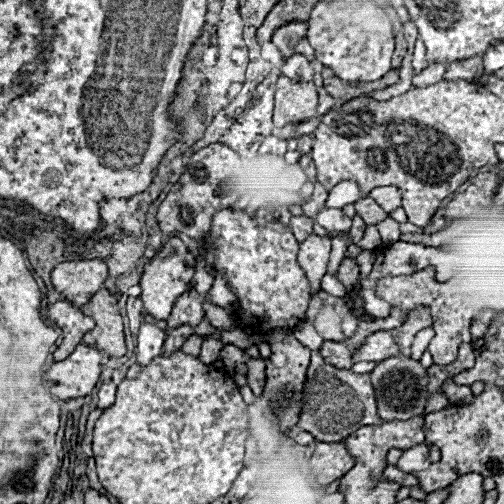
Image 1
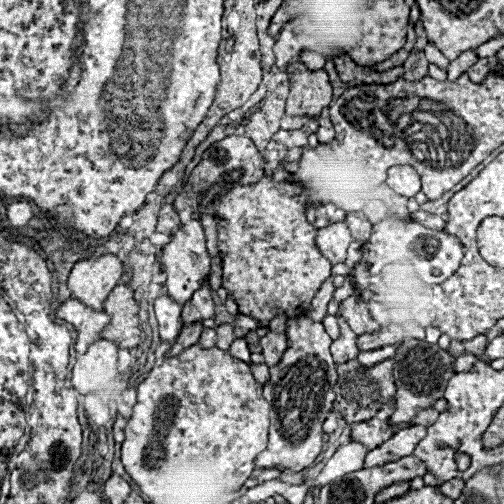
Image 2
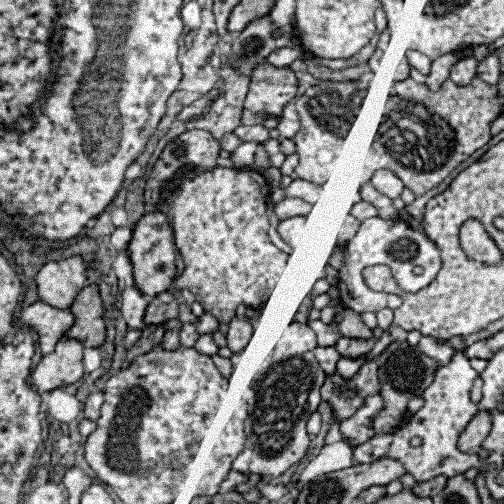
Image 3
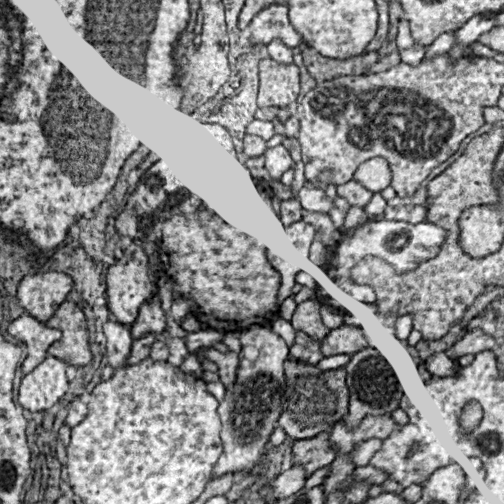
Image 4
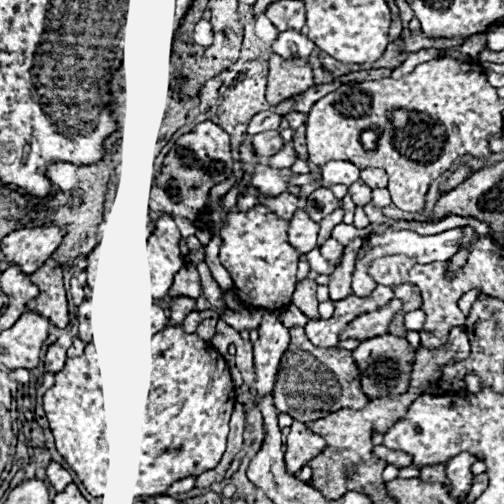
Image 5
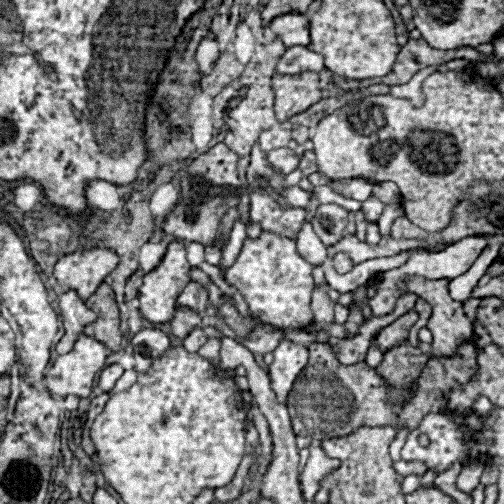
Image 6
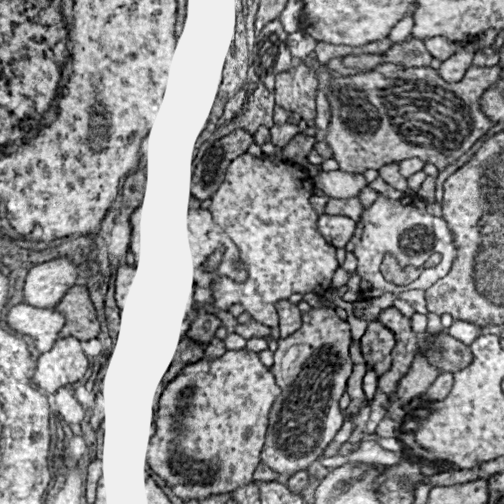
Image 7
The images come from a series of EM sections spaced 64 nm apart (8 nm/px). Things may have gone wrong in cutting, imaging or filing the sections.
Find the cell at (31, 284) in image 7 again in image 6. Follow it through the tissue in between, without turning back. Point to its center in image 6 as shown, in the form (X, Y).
(84, 271)

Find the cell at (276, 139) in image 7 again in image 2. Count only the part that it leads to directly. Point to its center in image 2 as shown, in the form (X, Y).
(298, 138)

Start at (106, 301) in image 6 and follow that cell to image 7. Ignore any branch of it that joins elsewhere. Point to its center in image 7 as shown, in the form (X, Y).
(80, 314)

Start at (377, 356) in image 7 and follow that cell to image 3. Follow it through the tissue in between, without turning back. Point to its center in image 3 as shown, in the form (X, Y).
(350, 348)

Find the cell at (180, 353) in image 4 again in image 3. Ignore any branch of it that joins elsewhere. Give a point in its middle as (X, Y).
(189, 336)

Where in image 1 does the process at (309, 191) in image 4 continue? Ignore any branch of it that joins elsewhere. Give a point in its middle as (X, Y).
(334, 220)

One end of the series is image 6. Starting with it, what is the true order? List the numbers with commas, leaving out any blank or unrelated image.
6, 5, 1, 4, 2, 3, 7

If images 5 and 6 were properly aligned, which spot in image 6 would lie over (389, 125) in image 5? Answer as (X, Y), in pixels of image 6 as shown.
(398, 142)

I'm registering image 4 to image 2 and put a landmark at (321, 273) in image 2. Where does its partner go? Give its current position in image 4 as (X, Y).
(274, 284)

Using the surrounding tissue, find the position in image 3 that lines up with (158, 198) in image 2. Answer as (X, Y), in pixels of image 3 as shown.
(121, 193)

